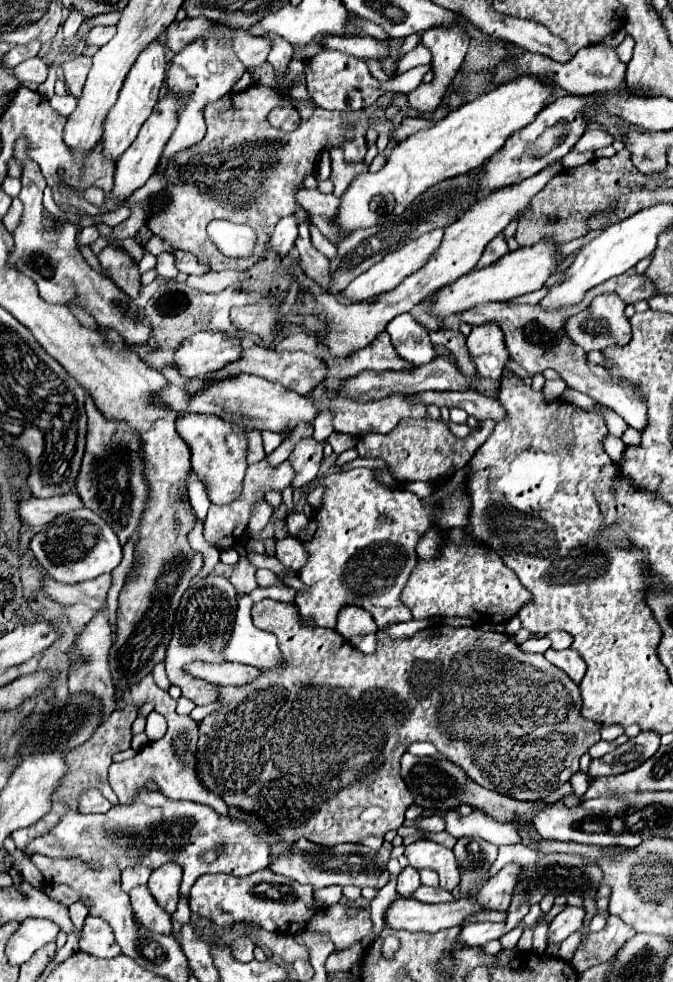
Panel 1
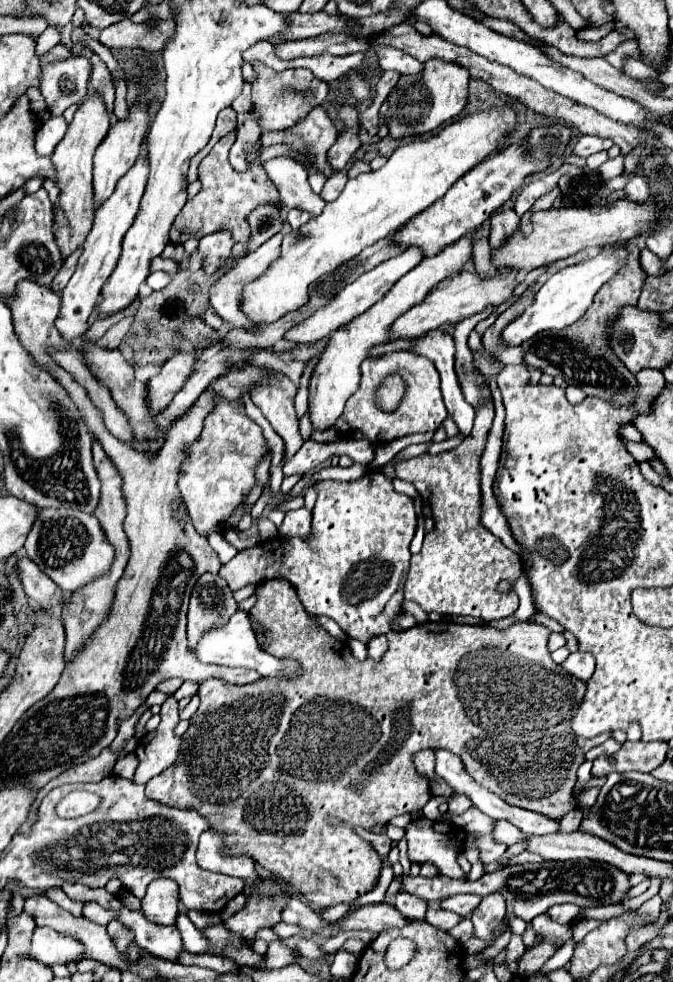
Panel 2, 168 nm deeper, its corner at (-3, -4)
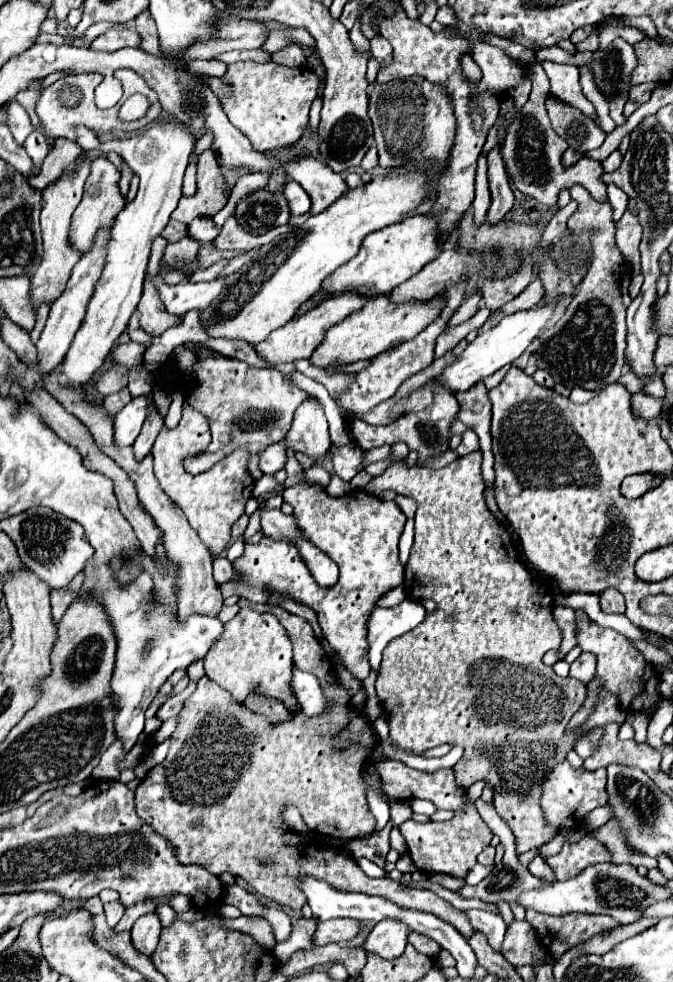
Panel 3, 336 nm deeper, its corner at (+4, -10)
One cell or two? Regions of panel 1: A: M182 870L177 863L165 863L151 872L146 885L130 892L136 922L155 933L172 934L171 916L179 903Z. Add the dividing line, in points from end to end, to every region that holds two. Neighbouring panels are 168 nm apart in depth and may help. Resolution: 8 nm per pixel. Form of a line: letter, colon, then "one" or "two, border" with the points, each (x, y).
A: two, border (146, 885), (145, 888), (154, 900), (171, 915)

